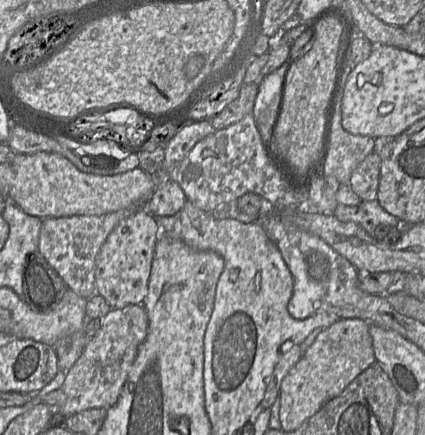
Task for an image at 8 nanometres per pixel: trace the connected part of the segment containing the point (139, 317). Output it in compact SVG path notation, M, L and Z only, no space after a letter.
M143 305L112 308L100 319L100 329L89 339L80 357L67 371L60 389L66 396L66 402L58 410L65 416L91 408L107 410L115 405L138 349L147 336L148 316Z

